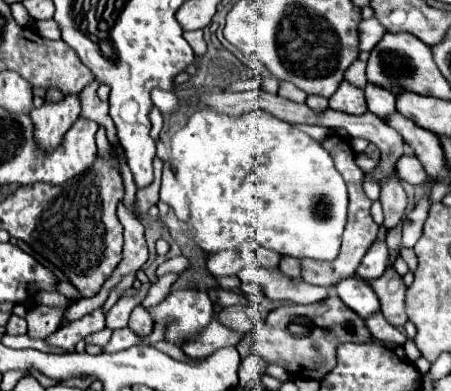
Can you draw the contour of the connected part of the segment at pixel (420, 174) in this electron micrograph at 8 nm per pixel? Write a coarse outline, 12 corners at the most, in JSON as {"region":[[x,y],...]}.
{"region":[[415,155],[397,161],[399,177],[411,185],[427,181],[423,165]]}

